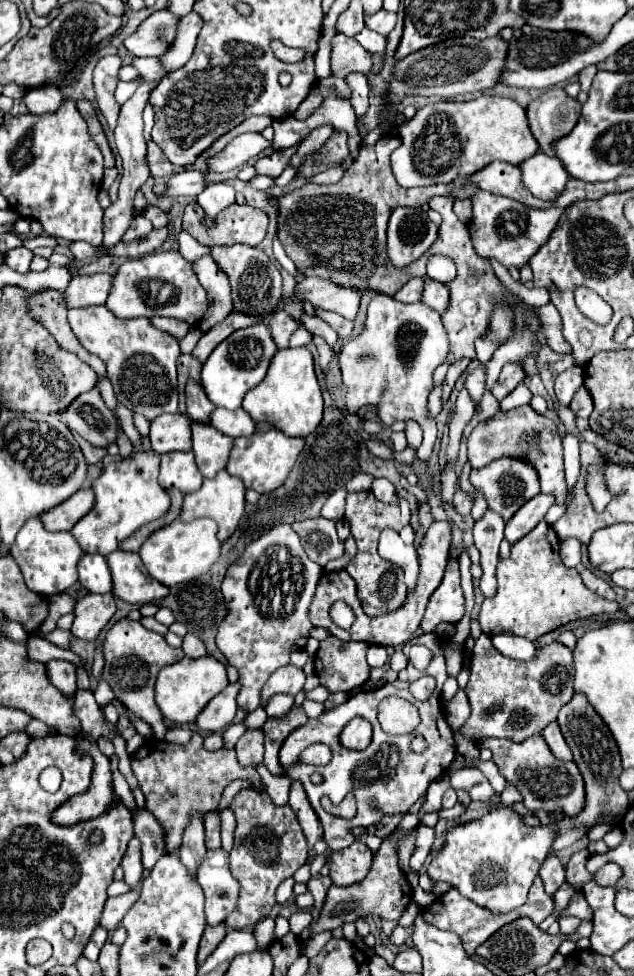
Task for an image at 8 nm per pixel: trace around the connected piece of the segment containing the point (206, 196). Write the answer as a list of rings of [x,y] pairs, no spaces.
[[[212,183],[196,197],[196,201],[204,207],[206,213],[203,223],[211,227],[217,214],[236,201],[236,191],[228,183]]]

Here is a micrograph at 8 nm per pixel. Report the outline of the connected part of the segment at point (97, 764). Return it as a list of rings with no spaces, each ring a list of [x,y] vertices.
[[[80,733],[76,737],[76,749],[82,753],[88,753],[94,759],[94,771],[92,771],[92,787],[82,795],[72,797],[70,801],[62,803],[50,819],[58,825],[74,825],[80,821],[94,819],[102,813],[106,813],[112,805],[120,801],[120,797],[114,791],[112,785],[112,767],[110,759],[98,749],[96,739],[88,733]]]

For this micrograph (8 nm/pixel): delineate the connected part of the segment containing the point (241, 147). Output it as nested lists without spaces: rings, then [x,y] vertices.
[[[242,133],[238,137],[234,137],[220,153],[212,155],[206,159],[208,171],[232,171],[240,165],[244,165],[250,157],[266,151],[266,147],[270,147],[270,141],[266,141],[260,133]]]

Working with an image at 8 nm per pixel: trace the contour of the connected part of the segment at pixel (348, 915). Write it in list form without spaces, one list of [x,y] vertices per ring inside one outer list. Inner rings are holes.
[[[395,829],[388,839],[382,841],[380,849],[374,853],[372,867],[370,867],[368,875],[364,877],[364,881],[360,881],[356,885],[348,885],[348,887],[336,887],[336,885],[330,887],[326,903],[320,911],[320,919],[316,923],[312,923],[312,935],[320,933],[320,931],[334,931],[334,929],[342,927],[344,923],[350,923],[350,921],[356,921],[356,919],[368,917],[368,915],[378,915],[378,917],[390,919],[390,921],[400,919],[402,911],[412,901],[412,887],[406,881],[406,873],[398,865],[398,843],[408,833],[409,831]]]

